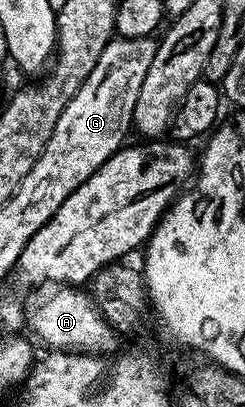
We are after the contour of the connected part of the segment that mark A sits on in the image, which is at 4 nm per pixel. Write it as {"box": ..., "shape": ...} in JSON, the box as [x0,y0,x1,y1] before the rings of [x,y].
{"box":[27,285,118,357],"shape":[[[65,285],[54,295],[49,295],[37,308],[32,308],[27,323],[33,331],[46,343],[46,348],[54,351],[68,351],[72,353],[84,353],[89,357],[101,357],[116,345],[118,336],[115,334],[109,322],[106,321],[101,312],[97,310],[96,303],[84,290],[74,289]]]}

